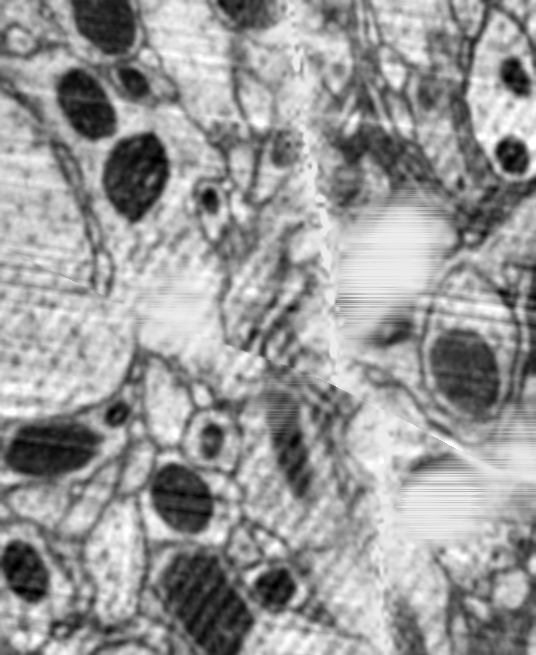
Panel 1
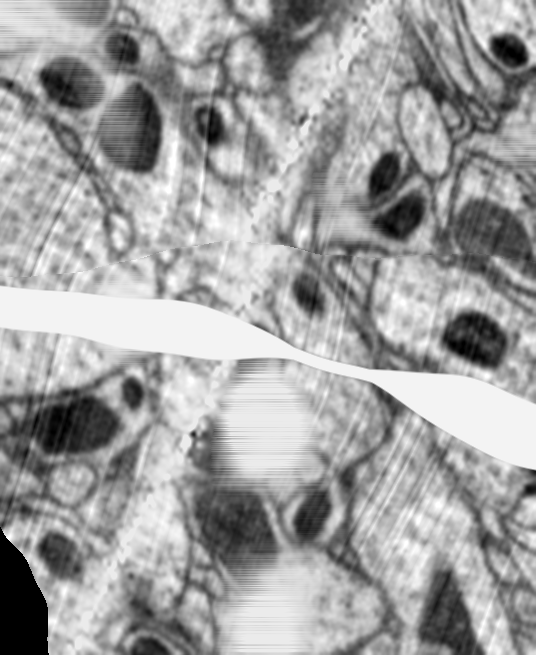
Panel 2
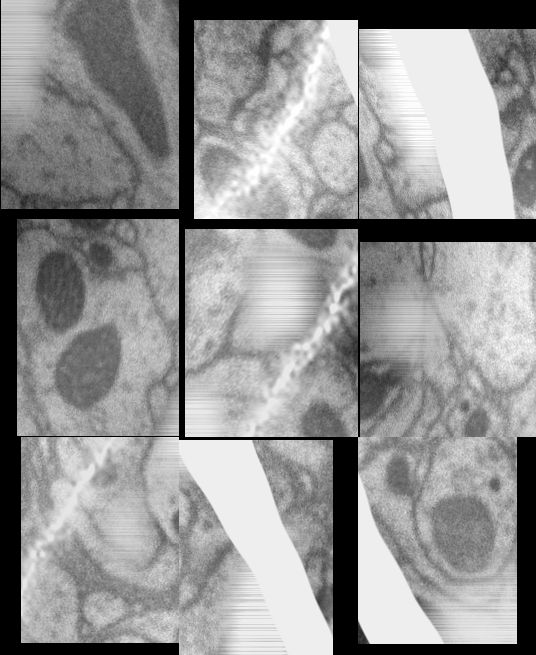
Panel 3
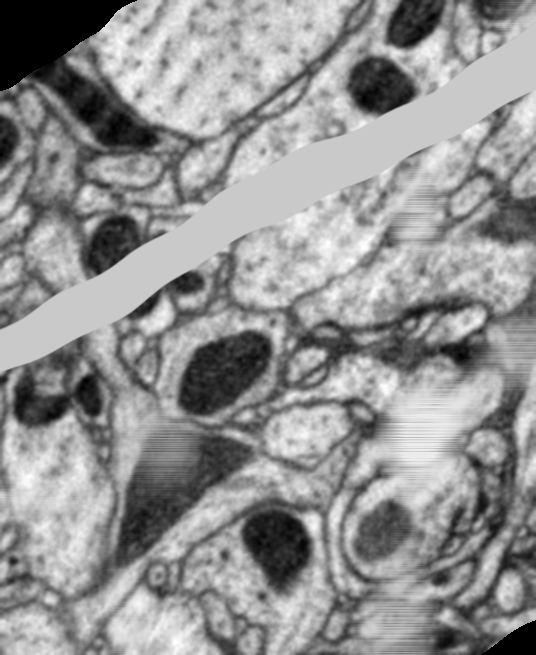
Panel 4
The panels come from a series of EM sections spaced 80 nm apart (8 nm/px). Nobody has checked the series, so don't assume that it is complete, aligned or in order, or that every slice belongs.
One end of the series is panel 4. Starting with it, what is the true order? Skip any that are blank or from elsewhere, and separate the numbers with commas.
4, 3, 1, 2

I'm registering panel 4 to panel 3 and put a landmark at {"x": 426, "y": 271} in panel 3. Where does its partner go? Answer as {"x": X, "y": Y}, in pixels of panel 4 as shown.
{"x": 254, "y": 114}

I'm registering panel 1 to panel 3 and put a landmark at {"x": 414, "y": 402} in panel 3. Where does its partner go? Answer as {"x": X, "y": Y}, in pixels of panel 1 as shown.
{"x": 135, "y": 438}

